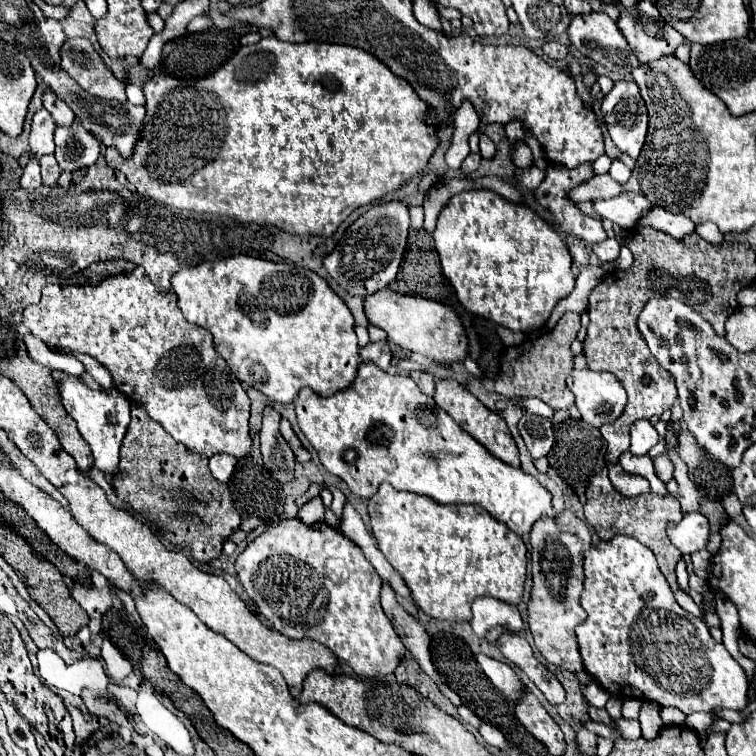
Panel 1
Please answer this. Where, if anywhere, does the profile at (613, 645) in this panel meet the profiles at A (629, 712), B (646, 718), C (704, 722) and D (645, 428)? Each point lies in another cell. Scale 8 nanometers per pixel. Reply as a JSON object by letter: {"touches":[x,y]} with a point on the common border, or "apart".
{"A":{"touches":[631,696]},"B":{"touches":[653,702]},"C":{"touches":[698,711]},"D":"apart"}

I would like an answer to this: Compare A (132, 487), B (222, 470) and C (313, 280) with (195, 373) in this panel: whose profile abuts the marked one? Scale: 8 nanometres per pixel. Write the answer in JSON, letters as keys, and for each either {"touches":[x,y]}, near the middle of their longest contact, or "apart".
{"A":{"touches":[168,432]},"B":{"touches":[226,454]},"C":{"touches":[199,326]}}

